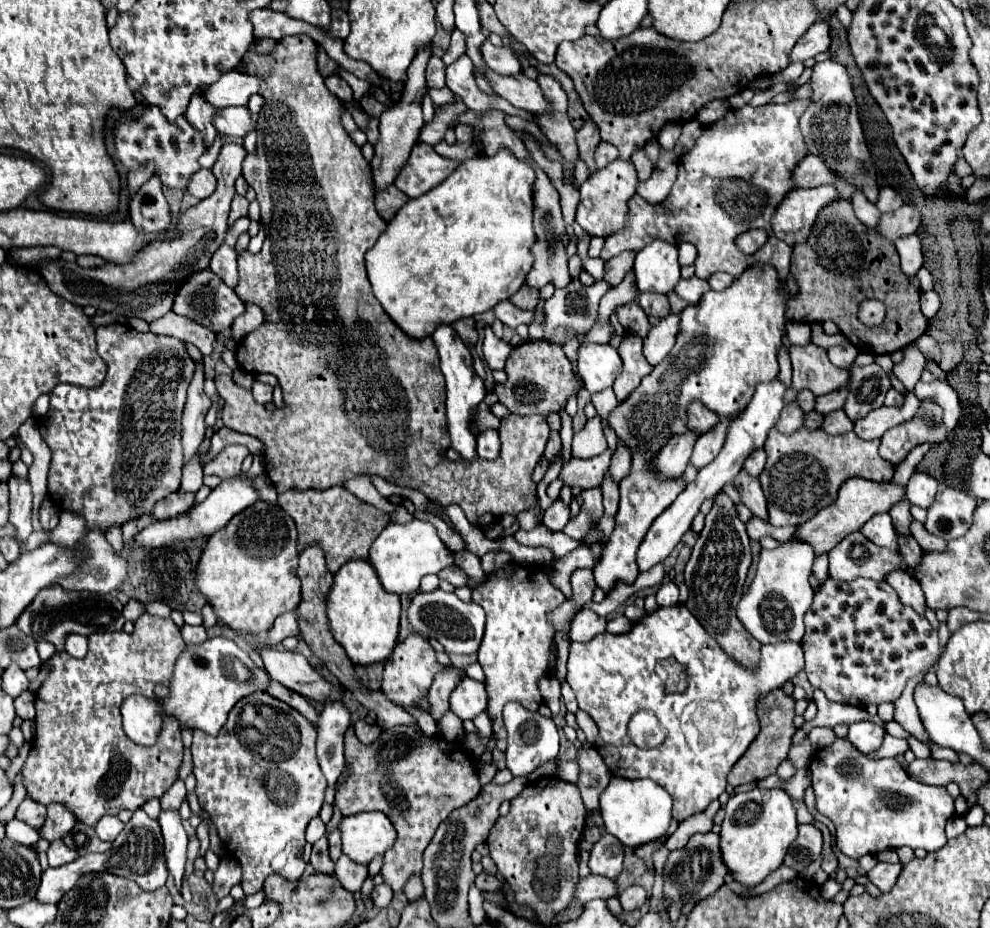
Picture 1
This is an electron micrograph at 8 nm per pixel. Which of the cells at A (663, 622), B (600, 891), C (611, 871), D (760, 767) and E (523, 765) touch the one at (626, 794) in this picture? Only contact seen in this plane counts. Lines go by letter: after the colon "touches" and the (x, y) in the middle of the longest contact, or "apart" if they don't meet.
A: touches (655, 782)
B: apart
C: touches (616, 837)
D: apart
E: apart

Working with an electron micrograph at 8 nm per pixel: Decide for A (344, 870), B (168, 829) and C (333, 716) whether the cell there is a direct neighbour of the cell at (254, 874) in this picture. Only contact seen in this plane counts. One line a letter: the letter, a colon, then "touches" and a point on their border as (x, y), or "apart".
A: apart
B: apart
C: touches (317, 757)

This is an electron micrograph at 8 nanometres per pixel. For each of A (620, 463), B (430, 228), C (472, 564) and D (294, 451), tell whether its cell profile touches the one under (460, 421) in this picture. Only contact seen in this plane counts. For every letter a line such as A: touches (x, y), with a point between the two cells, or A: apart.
A: apart
B: touches (438, 326)
C: apart
D: touches (445, 388)

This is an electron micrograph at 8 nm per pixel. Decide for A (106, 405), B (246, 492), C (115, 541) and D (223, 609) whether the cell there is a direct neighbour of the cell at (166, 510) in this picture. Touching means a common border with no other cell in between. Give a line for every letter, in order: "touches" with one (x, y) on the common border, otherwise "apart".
A: touches (161, 500)
B: touches (178, 514)
C: apart
D: apart

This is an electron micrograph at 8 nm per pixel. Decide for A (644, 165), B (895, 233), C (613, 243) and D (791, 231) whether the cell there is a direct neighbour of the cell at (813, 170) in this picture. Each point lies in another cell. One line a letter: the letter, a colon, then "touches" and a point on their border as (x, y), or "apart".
A: apart
B: apart
C: touches (793, 169)
D: touches (813, 186)

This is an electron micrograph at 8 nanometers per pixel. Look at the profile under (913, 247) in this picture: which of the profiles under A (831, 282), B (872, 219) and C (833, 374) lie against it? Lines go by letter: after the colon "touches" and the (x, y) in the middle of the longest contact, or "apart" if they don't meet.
A: touches (900, 262)
B: apart
C: apart

